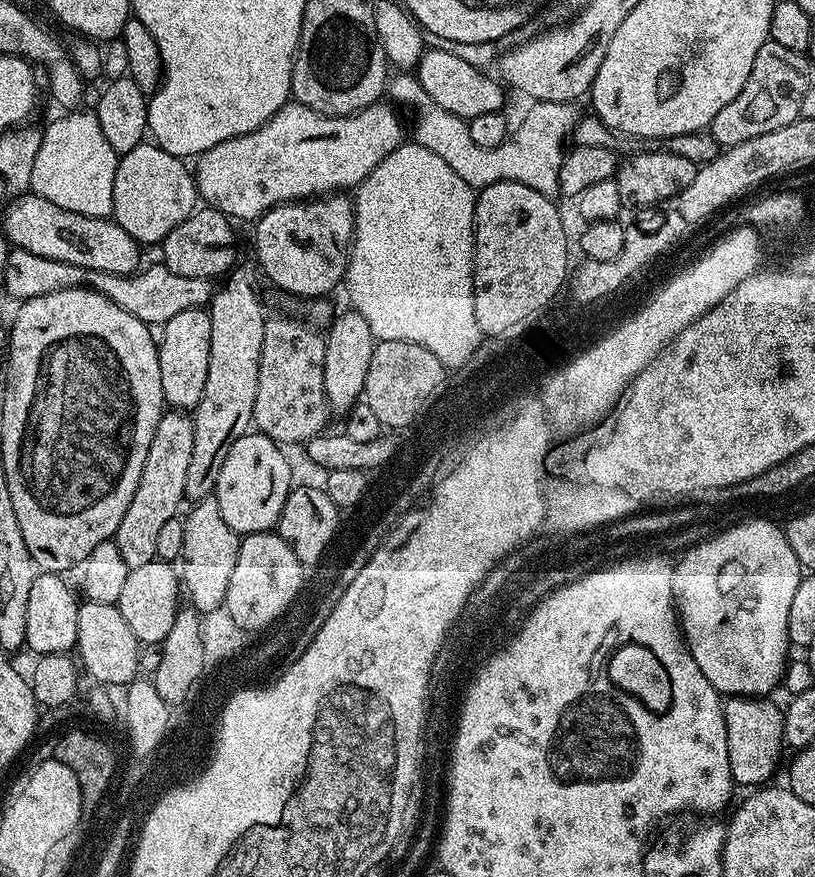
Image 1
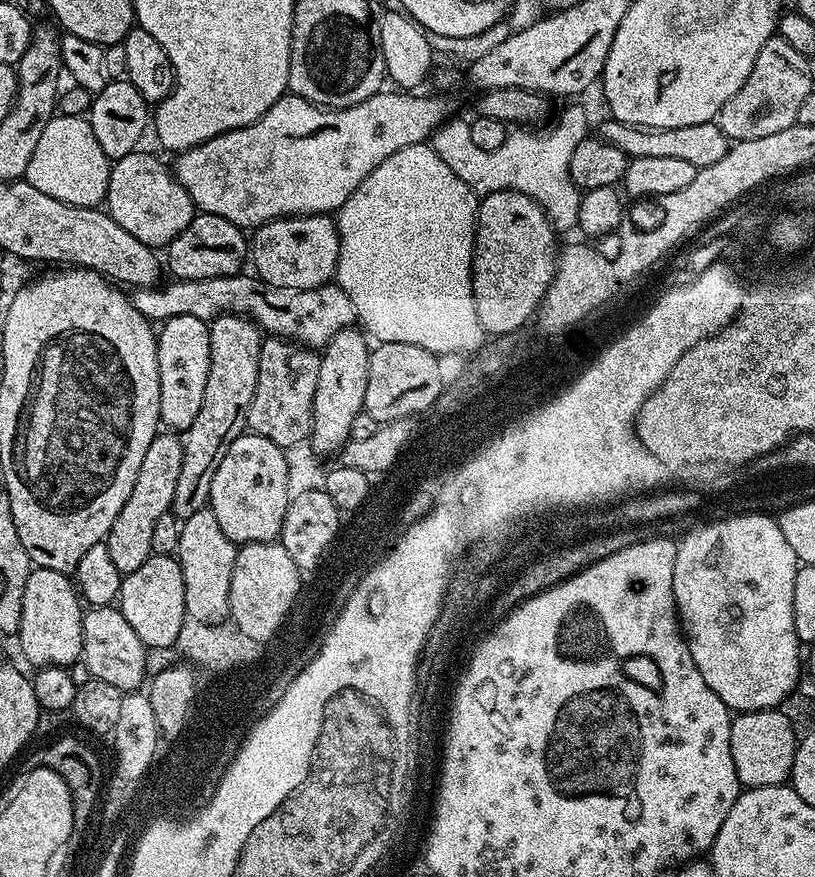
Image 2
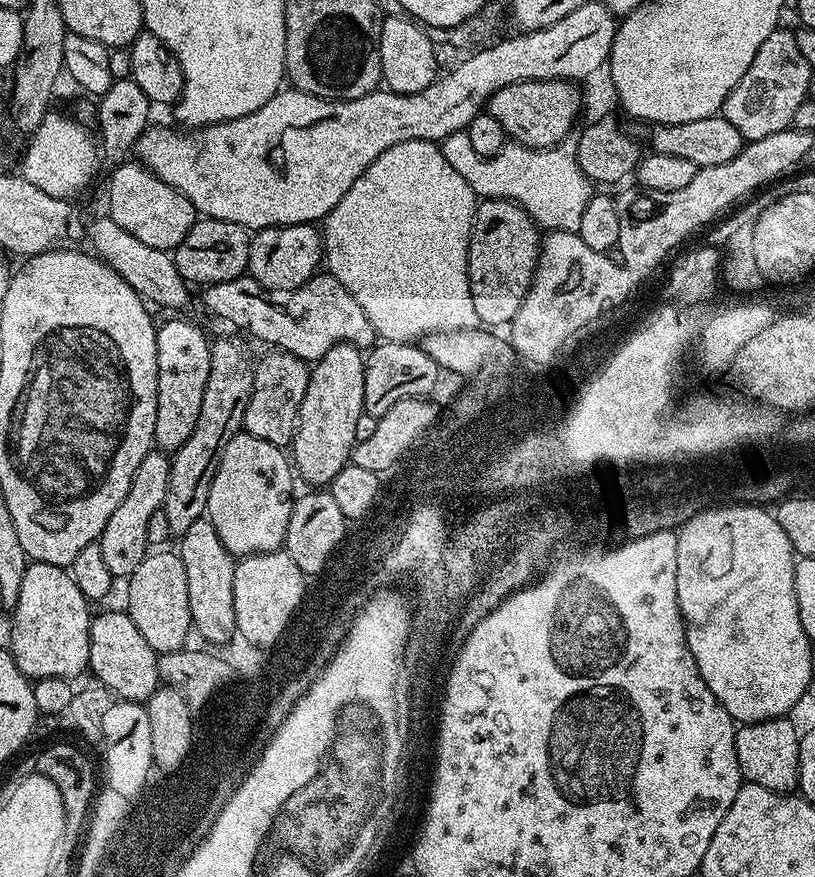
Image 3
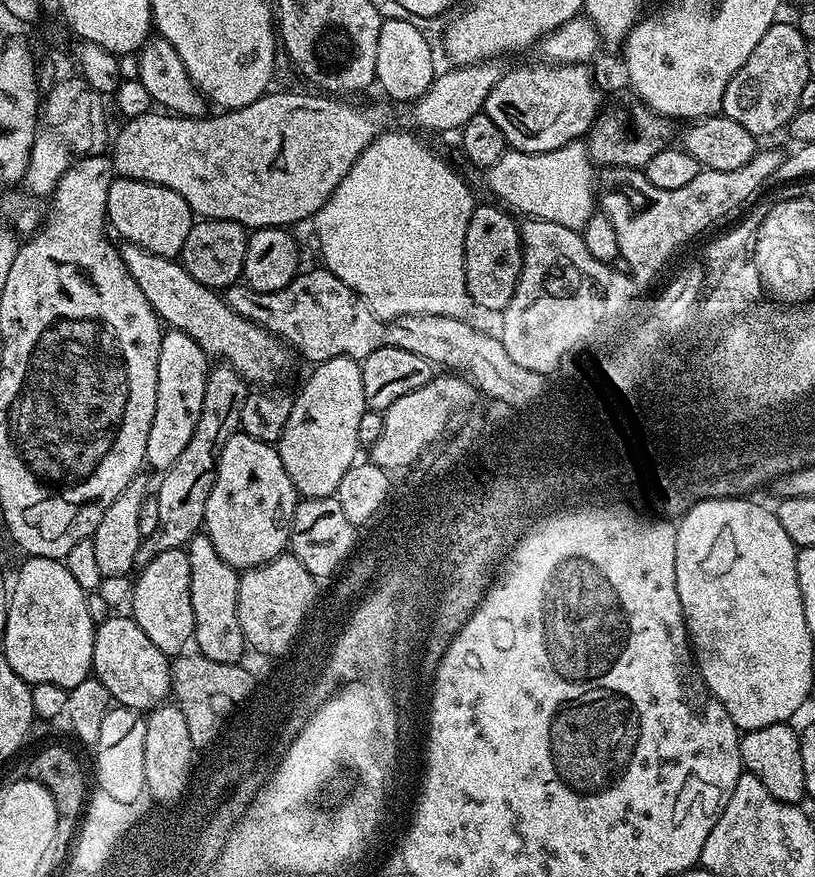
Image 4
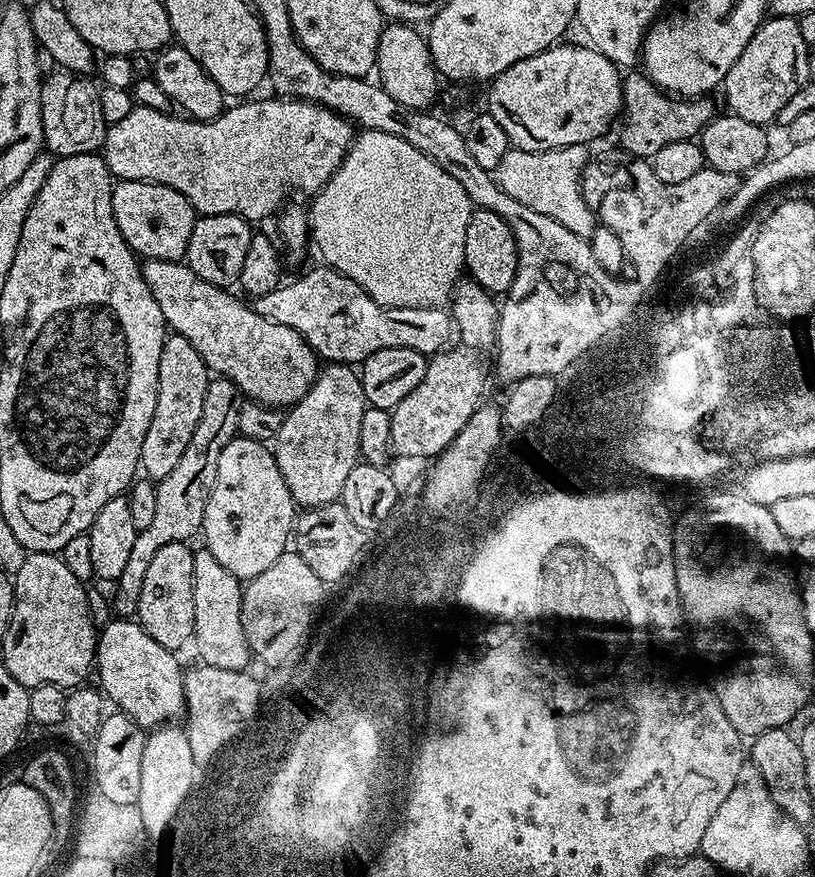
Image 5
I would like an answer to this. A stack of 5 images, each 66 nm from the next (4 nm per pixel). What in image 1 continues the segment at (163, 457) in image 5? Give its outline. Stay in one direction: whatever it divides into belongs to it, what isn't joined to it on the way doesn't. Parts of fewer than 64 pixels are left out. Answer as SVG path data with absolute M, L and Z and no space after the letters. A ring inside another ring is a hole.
M204 308L182 310L170 322L162 325L164 337L159 337L158 370L162 370L162 394L165 405L172 410L194 410L202 398L202 390L206 390L206 370L210 370L210 314Z

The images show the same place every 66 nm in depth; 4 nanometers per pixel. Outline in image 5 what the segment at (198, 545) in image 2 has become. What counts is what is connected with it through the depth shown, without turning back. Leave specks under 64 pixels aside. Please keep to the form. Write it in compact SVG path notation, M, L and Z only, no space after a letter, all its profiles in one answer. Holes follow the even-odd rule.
M206 550L196 552L194 558L194 645L196 644L197 650L200 651L199 659L203 663L219 669L245 671L254 659L252 647L248 645L246 638L246 630L242 630L243 593L242 581L234 574L230 574L230 570L226 570L226 566L222 566L222 562L214 558L214 554Z

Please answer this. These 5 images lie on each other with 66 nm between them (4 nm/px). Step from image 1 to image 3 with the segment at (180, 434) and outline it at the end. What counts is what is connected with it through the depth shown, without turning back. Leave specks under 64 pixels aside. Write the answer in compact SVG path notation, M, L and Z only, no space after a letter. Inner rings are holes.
M163 450L148 452L134 474L134 482L130 482L130 490L126 490L126 498L122 498L118 510L110 514L110 522L106 522L98 543L102 550L102 562L106 562L106 567L114 578L127 578L134 574L134 570L138 570L148 555L150 545L146 538L146 526L149 525L150 514L164 507L171 469L169 453Z

